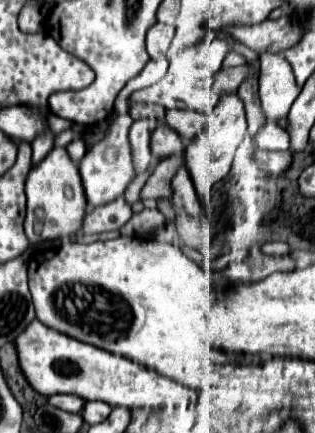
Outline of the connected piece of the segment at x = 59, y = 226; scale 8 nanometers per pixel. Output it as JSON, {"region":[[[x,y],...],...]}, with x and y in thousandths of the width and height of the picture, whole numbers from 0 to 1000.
{"region":[[[175,337],[143,360],[143,370],[92,397],[79,443],[86,443],[86,499],[76,508],[76,533],[95,564],[79,587],[95,589],[95,573],[117,559],[175,554],[251,536],[276,485],[276,462],[263,462],[263,420],[251,416],[251,388],[219,365],[206,342]]]}

